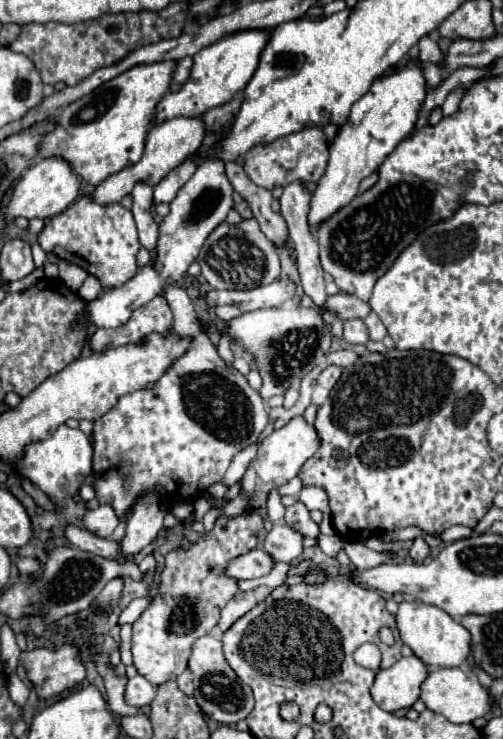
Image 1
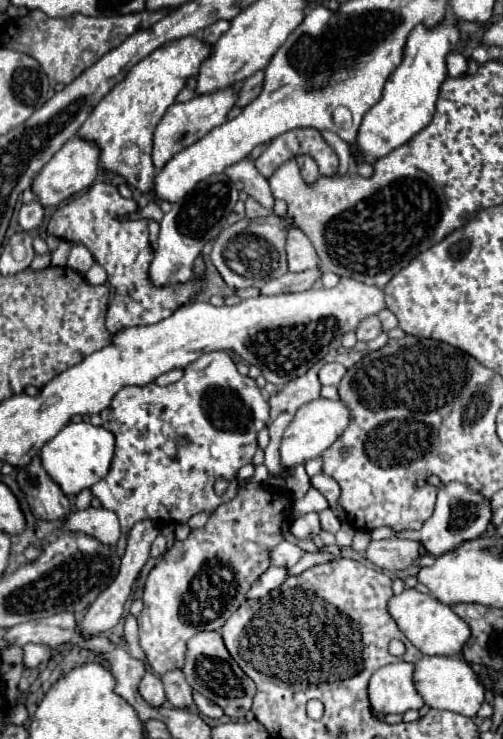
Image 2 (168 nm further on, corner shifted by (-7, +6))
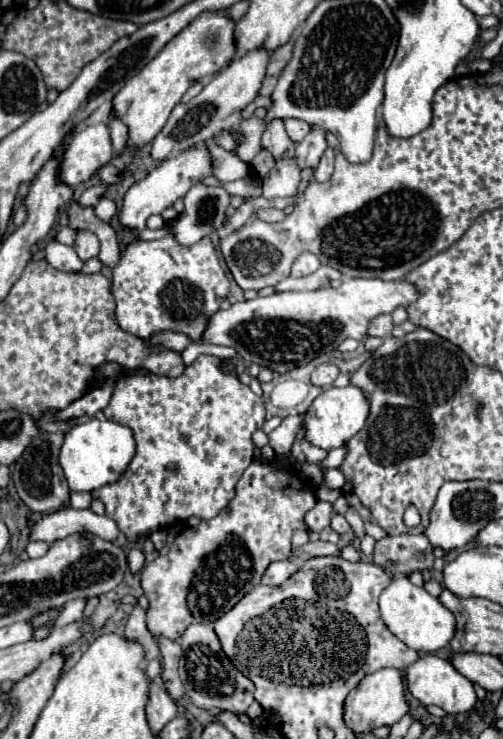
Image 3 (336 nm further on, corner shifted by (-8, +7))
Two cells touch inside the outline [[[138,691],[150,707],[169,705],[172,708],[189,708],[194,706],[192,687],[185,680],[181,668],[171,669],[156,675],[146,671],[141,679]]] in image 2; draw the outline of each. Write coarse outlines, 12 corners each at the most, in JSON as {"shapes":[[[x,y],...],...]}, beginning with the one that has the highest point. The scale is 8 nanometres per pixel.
{"shapes":[[[181,668],[160,675],[169,707],[194,706]],[[145,672],[138,691],[150,707],[167,705],[160,675]]]}

